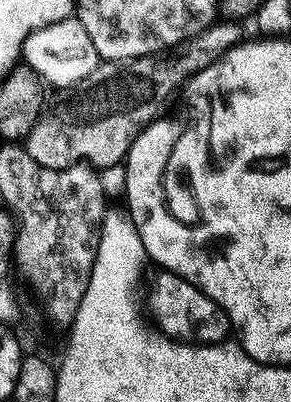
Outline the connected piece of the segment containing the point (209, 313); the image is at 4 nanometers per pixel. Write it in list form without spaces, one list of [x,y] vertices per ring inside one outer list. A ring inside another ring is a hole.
[[[157,271],[154,275],[153,282],[149,285],[147,313],[151,321],[153,316],[152,324],[174,341],[215,345],[224,342],[228,338],[225,336],[231,333],[231,322],[225,312],[202,289],[174,273]]]

